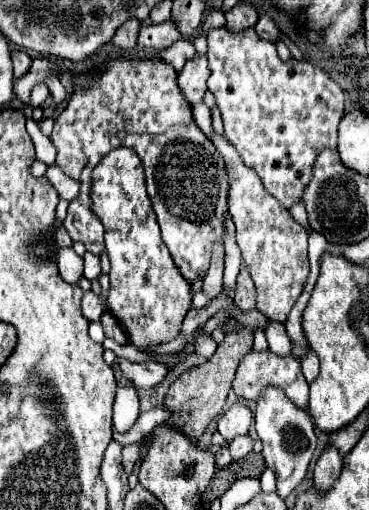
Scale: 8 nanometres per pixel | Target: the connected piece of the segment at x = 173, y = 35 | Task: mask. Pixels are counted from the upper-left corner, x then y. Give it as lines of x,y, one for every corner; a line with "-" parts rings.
168,20
168,22
162,22
162,24
148,24
148,26
142,26
140,28
140,34
138,34
138,44
142,48
148,48
152,52
160,52
168,46
172,46
172,42
178,42
182,38
176,22

